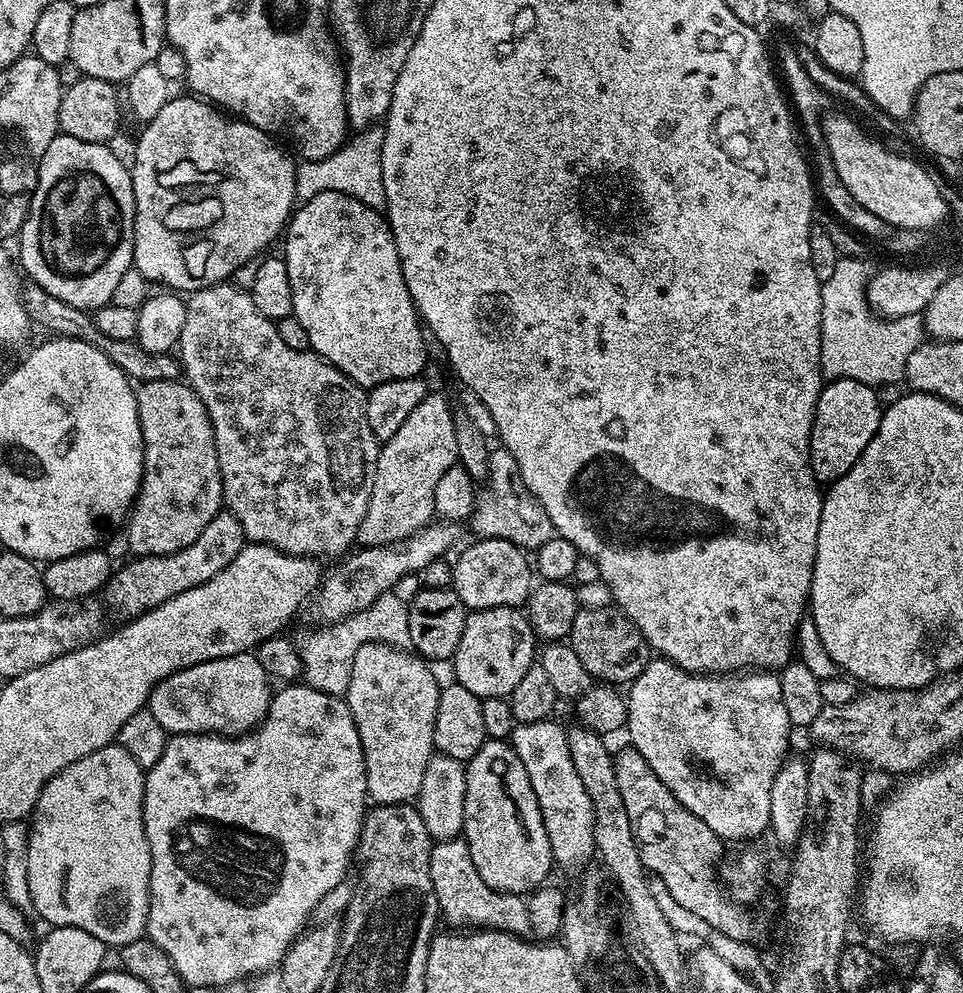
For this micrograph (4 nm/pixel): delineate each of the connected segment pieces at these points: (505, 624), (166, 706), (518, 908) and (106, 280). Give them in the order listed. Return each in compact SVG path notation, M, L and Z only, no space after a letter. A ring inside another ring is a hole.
M478 608L469 611L466 626L462 626L462 639L458 642L451 667L456 667L455 683L466 686L470 694L478 697L509 697L518 686L522 674L538 656L538 639L529 624L529 617L520 608Z
M251 651L239 652L233 656L202 662L171 672L165 680L160 680L147 693L146 707L170 734L210 732L213 736L233 737L251 732L268 715L268 704L274 695L273 689L268 689L268 684L270 685L270 678L266 670L258 666L255 655Z
M463 838L438 840L433 843L430 854L430 882L434 882L434 894L438 898L440 915L445 921L448 919L452 923L449 925L467 926L472 930L496 928L499 932L513 932L516 936L523 937L527 937L531 933L527 899L523 895L515 896L509 892L499 892L486 886L486 882L482 882L482 874L478 874L478 870L474 866L474 858L470 858L468 844Z
M63 134L55 136L50 146L46 146L38 182L32 191L32 201L18 233L18 264L26 276L28 271L27 279L42 286L42 290L54 294L54 298L62 298L62 302L70 302L70 306L85 310L95 310L110 304L122 274L133 267L136 207L132 173L129 165L125 161L123 164L108 147L107 143L82 142Z

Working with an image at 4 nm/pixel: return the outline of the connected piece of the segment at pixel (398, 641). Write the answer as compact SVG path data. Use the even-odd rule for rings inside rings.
M395 591L383 592L366 610L353 616L343 616L323 626L316 626L313 632L299 637L298 649L302 658L302 680L309 688L322 690L331 696L343 697L350 684L350 670L354 654L367 644L389 644L392 648L412 648L410 642L410 618L408 605L396 597Z

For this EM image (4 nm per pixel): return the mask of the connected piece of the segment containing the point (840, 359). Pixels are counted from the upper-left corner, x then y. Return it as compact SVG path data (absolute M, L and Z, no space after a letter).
M842 258L834 274L823 280L822 350L820 375L825 381L853 380L877 386L904 380L904 367L914 350L925 339L924 321L920 316L881 318L868 306L870 267L864 260Z

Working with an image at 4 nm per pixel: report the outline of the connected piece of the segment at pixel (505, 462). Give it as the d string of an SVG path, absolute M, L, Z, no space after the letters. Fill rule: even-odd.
M496 446L489 451L488 479L483 487L477 491L476 505L472 508L470 525L472 524L477 537L485 540L505 540L519 548L535 550L541 548L545 542L550 542L550 538L556 535L556 531L550 522L550 514L546 514L546 510L542 510L539 502L529 496L528 489L524 487L519 475L518 462L514 462L514 454L510 454L510 450L506 450L503 446Z

